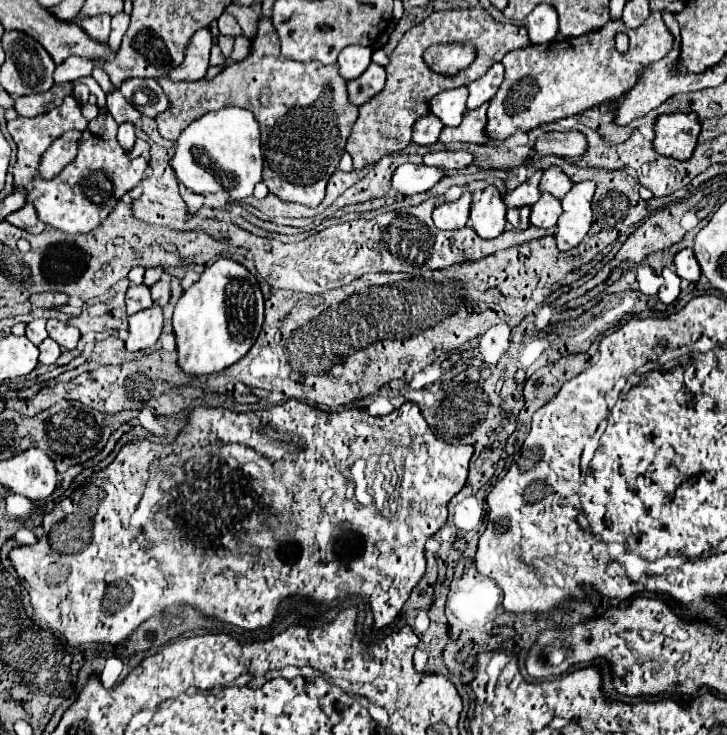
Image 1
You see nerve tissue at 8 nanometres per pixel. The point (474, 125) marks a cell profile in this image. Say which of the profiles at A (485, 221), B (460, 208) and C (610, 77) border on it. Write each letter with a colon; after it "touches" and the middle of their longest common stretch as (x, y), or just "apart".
A: apart
B: apart
C: touches (486, 122)

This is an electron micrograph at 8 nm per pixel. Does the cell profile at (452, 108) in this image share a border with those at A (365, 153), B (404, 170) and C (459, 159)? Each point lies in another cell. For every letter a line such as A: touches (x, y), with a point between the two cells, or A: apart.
A: touches (441, 92)
B: apart
C: apart

